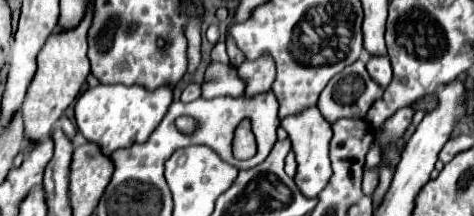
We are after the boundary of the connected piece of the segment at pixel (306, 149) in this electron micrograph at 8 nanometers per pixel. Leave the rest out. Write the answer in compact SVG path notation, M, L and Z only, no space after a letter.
M309 107L297 115L285 117L281 121L281 127L289 133L289 139L293 143L293 151L297 157L297 175L295 175L297 187L301 189L303 195L317 197L325 189L325 185L329 183L329 179L333 175L329 159L329 143L333 133L329 123L323 118L317 107Z

